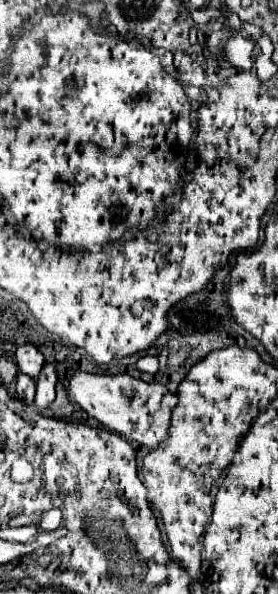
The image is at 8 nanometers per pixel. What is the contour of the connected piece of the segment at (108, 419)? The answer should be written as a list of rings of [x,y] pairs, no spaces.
[[[74,372],[68,380],[70,400],[80,404],[80,408],[96,418],[104,428],[122,434],[126,440],[134,440],[140,446],[156,448],[158,442],[166,438],[166,426],[170,424],[170,412],[176,406],[176,394],[162,384],[148,384],[140,378],[132,378],[128,374],[116,376],[98,376],[88,372]]]

